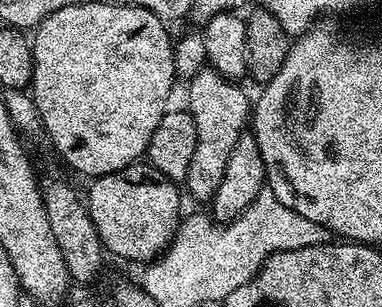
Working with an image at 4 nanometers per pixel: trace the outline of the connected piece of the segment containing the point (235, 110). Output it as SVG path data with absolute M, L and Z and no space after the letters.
M205 66L194 77L187 81L188 104L186 110L194 118L194 126L198 126L198 146L194 146L194 155L190 162L190 170L186 170L183 187L196 200L211 201L218 190L222 178L226 174L226 162L230 158L230 150L238 143L238 138L250 124L250 96L240 89L235 80L227 80L210 66Z

